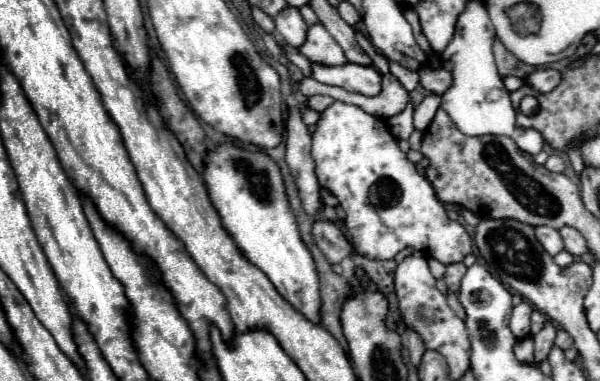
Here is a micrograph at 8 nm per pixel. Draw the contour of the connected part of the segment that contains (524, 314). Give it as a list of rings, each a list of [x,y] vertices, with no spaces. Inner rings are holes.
[[[520,302],[512,308],[512,318],[510,318],[510,330],[512,334],[522,340],[530,336],[530,314],[532,306],[528,302]]]

